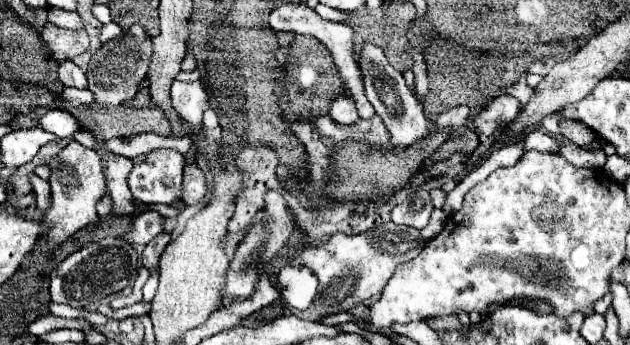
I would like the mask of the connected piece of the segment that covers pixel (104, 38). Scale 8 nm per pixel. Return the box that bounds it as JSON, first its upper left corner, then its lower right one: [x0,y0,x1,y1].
[98,22,120,44]

